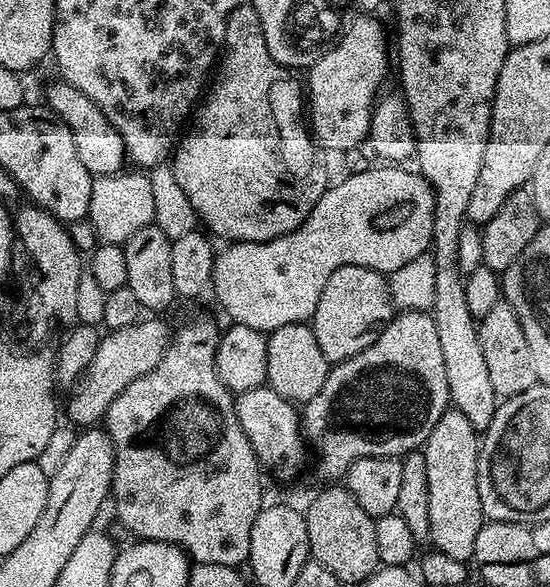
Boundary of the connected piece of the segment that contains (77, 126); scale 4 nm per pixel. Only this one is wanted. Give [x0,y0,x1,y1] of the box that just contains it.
[45,82,128,178]

